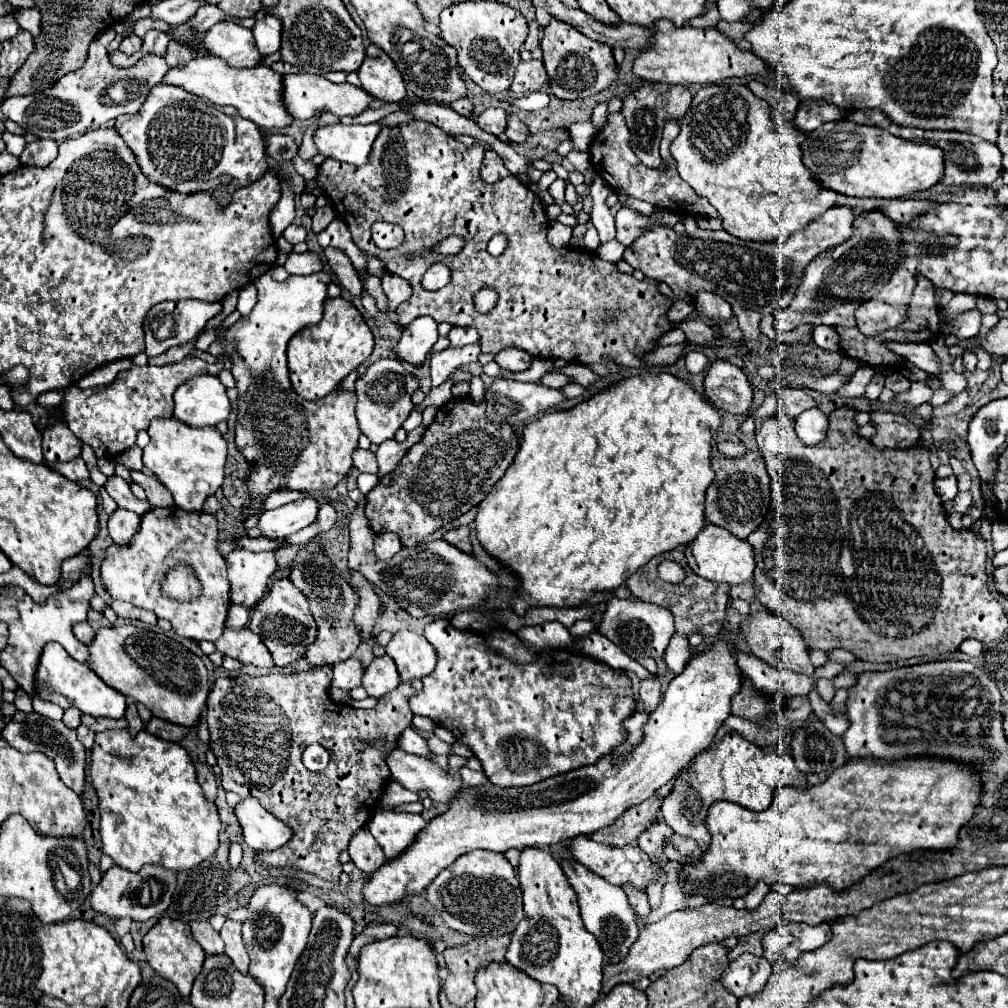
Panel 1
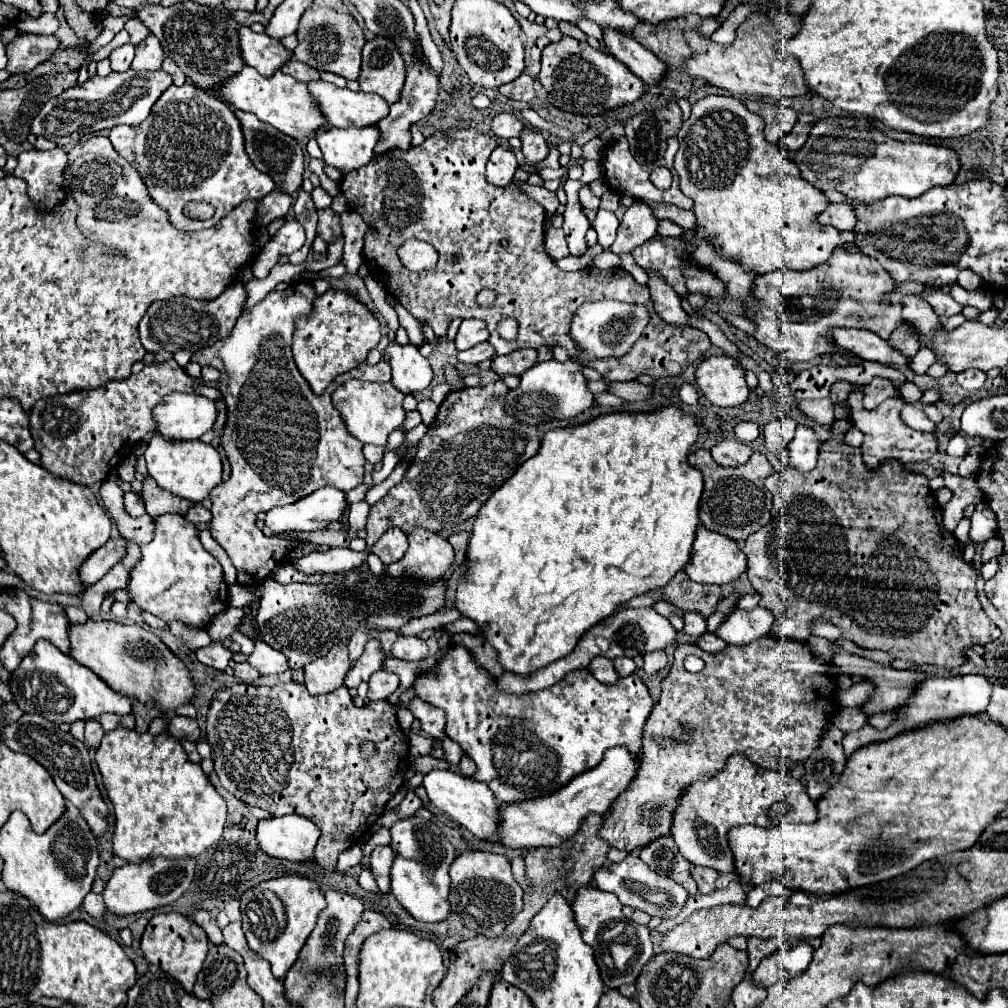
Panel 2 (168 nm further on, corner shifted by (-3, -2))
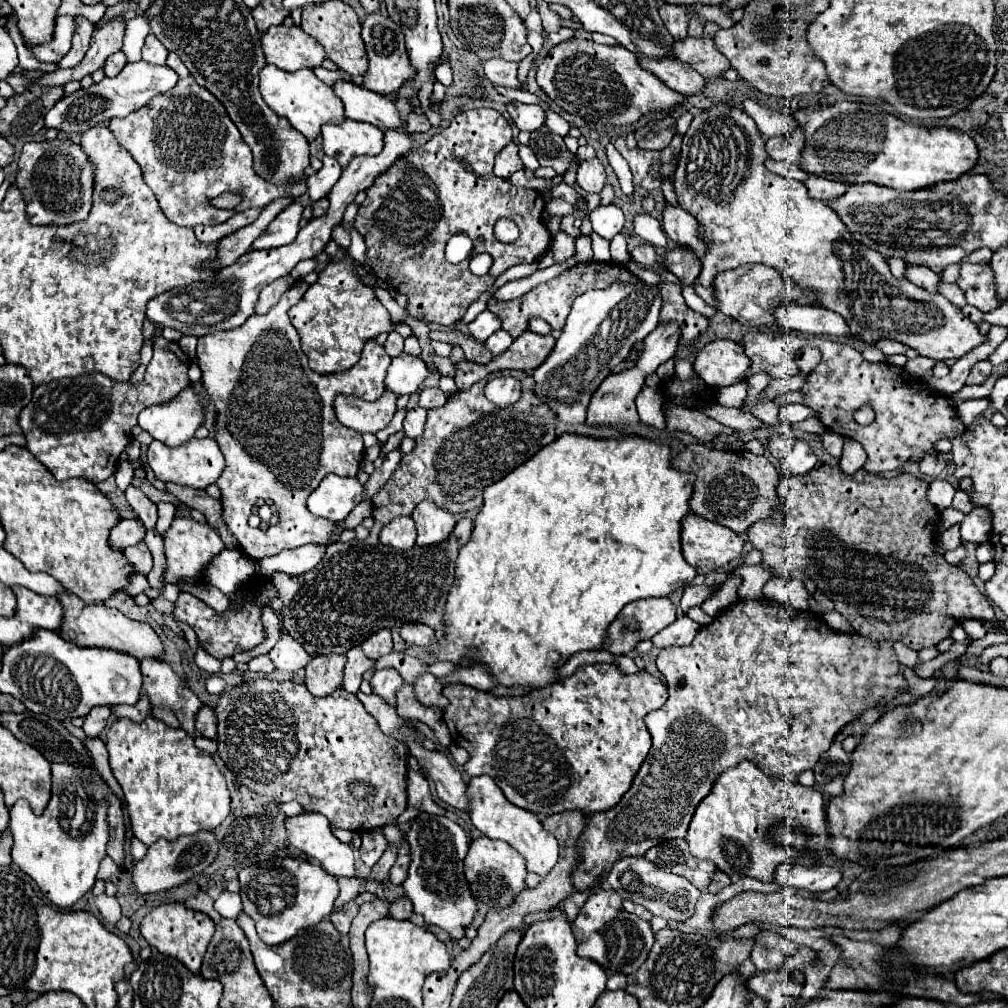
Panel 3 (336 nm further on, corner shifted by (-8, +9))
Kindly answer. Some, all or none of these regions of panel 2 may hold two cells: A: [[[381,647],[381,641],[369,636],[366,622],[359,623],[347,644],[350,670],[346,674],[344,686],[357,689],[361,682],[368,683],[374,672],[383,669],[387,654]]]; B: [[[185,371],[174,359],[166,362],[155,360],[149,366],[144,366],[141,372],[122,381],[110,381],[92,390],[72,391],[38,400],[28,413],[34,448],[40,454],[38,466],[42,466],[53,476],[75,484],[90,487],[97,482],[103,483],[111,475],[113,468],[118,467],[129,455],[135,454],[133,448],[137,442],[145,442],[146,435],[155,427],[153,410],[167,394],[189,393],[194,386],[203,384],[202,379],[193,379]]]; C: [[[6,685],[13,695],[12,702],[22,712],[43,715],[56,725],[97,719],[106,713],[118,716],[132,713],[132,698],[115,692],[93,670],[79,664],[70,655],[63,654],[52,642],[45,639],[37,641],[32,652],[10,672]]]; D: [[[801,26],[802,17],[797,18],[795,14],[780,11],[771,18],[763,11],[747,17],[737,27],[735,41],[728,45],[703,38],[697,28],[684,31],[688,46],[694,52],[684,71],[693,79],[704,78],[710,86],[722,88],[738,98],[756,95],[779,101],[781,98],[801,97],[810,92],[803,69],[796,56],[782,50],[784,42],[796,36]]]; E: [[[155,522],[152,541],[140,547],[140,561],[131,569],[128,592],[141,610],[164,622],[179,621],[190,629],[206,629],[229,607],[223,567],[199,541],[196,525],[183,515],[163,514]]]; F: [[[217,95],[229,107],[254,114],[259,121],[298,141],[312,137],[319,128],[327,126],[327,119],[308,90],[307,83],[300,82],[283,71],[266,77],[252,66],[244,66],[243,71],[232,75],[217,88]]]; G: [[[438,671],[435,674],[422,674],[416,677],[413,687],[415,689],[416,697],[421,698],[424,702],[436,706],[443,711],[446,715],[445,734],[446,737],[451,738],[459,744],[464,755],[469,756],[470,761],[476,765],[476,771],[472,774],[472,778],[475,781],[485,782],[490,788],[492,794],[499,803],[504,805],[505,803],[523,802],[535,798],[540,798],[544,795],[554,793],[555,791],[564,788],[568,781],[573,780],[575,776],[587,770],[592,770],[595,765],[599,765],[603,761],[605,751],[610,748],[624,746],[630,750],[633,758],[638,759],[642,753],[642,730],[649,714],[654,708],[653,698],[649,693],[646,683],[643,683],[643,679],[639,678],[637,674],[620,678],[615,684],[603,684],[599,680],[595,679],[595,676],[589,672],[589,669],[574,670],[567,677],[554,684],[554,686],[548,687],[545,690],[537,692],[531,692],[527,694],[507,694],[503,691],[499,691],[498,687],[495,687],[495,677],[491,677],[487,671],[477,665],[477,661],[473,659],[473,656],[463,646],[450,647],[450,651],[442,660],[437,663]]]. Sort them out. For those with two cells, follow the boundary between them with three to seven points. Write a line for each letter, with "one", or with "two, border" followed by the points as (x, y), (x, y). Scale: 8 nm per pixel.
A: two, border (369, 636), (360, 656), (352, 667)
B: one
C: one
D: one
E: one
F: one
G: one

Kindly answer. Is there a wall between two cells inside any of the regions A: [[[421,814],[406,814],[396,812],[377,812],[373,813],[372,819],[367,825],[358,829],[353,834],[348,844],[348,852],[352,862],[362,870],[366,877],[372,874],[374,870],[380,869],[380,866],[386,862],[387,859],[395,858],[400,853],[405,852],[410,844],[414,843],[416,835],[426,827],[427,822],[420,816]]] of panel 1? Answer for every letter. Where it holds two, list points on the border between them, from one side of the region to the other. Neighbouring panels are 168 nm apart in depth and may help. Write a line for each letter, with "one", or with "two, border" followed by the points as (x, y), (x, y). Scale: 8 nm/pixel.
A: two, border (367, 825), (368, 831), (387, 858)

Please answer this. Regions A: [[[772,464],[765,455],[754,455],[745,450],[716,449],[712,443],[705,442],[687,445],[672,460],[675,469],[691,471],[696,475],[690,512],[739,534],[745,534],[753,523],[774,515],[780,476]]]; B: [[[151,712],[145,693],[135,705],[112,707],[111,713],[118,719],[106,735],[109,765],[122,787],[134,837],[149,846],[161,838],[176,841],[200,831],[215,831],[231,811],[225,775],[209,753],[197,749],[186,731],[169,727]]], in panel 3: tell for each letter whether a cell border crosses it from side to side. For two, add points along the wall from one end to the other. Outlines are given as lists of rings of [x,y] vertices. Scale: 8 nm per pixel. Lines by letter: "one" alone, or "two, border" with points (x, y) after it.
A: one
B: two, border (150, 713), (141, 721), (134, 721), (126, 717), (118, 719)

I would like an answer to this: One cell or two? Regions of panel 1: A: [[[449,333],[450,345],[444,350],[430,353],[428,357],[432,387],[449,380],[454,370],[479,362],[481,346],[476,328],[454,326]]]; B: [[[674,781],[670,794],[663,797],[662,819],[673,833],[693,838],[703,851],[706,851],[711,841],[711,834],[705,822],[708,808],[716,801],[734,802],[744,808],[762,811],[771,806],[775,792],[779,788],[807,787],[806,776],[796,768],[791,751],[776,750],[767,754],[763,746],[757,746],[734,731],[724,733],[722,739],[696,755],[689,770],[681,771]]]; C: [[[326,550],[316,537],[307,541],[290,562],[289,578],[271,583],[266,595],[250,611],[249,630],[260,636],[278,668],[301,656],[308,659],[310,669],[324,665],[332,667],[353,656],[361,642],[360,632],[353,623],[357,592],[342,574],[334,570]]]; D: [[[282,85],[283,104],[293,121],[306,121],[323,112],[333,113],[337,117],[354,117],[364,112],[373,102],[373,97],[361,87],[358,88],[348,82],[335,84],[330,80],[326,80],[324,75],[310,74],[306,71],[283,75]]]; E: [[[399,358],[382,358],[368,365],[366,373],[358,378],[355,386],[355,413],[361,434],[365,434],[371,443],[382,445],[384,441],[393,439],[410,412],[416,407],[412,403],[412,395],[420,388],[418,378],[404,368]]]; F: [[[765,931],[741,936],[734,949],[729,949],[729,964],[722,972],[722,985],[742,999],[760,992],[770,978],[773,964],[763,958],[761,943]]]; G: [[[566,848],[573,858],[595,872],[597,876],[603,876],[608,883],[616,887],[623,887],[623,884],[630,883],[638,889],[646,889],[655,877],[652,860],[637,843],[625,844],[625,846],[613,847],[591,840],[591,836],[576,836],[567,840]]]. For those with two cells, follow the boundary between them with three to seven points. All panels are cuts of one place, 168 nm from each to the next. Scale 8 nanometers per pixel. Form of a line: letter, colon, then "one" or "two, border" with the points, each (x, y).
A: two, border (478, 342), (460, 347), (449, 346)
B: one
C: two, border (289, 578), (307, 601), (308, 609), (315, 622), (315, 637), (305, 648), (304, 655)
D: one
E: one
F: two, border (762, 955), (744, 952), (729, 961)
G: one

